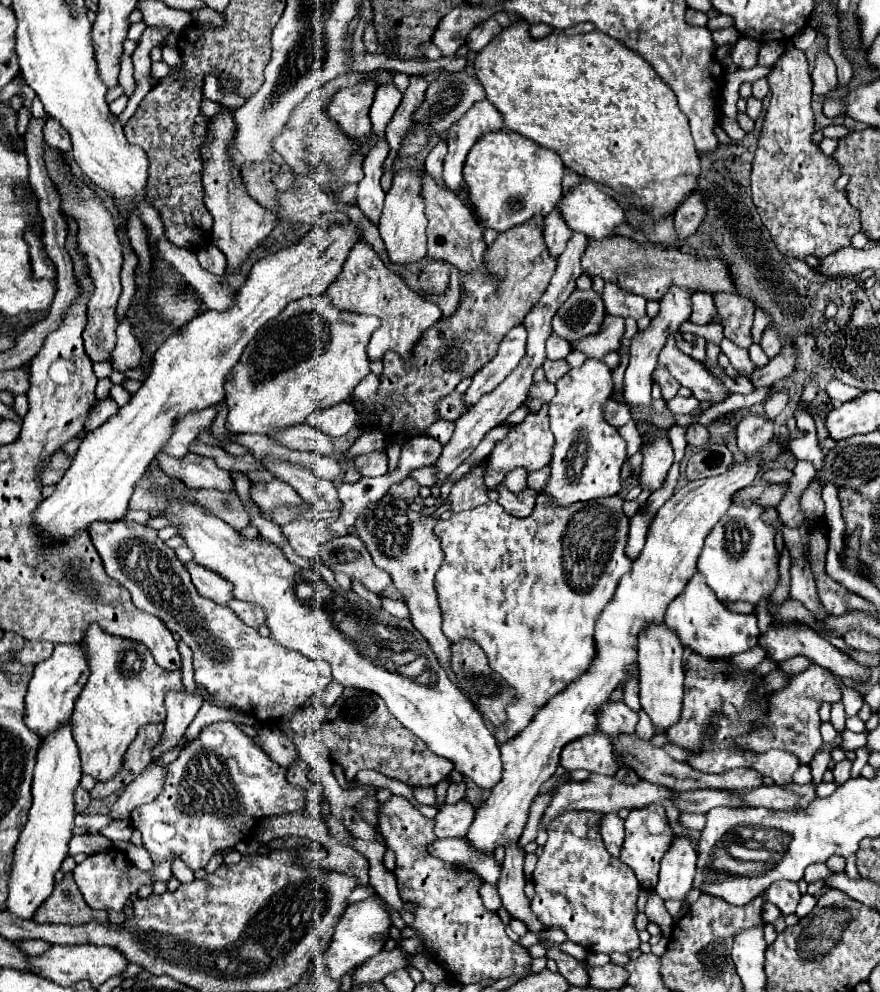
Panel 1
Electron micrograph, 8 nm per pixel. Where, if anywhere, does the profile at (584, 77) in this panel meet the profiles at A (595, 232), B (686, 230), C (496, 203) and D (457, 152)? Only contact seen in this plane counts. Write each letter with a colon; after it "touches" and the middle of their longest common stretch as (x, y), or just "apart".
A: touches (590, 180)
B: touches (680, 203)
C: touches (538, 144)
D: touches (497, 110)

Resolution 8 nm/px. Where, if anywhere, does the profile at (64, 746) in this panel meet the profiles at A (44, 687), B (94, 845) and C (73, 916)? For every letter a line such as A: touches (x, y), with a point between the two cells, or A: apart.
A: touches (55, 731)
B: touches (68, 846)
C: touches (43, 902)

